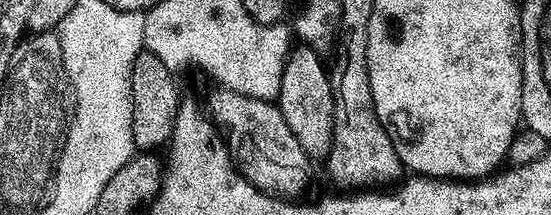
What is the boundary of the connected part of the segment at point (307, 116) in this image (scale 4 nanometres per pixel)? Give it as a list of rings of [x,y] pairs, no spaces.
[[[300,43],[289,52],[286,67],[282,71],[282,87],[278,104],[286,119],[286,127],[294,131],[294,139],[302,143],[302,151],[310,159],[327,158],[334,139],[334,115],[336,100],[332,94],[332,79],[319,52]]]

